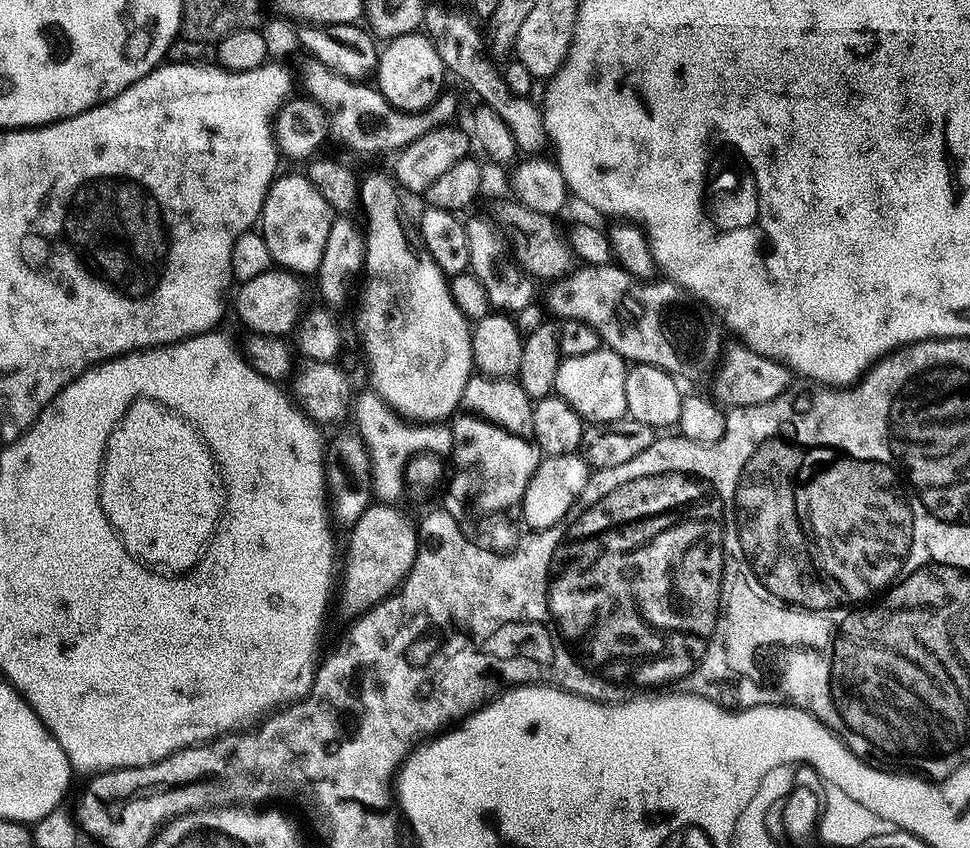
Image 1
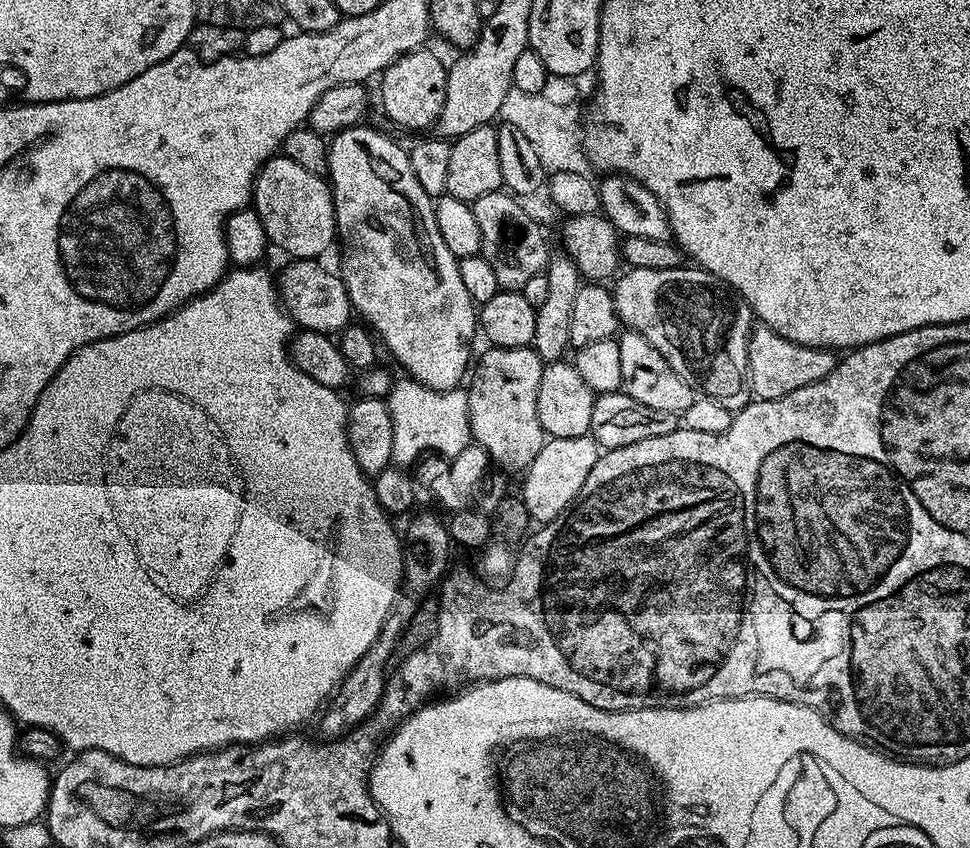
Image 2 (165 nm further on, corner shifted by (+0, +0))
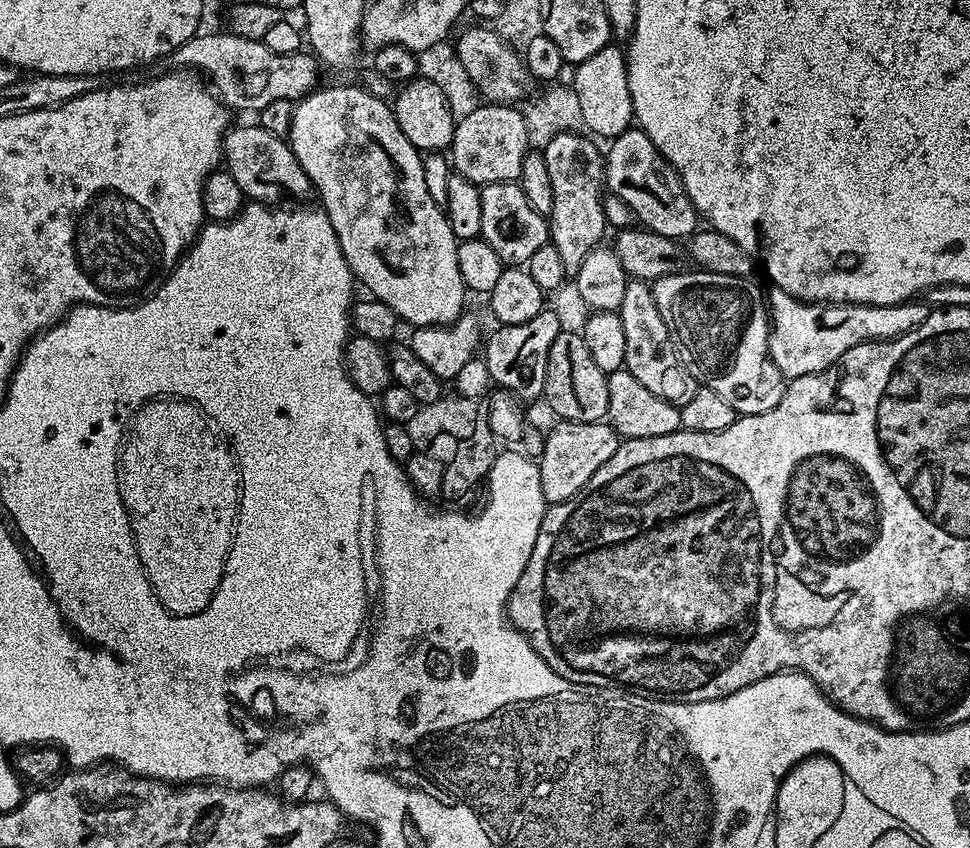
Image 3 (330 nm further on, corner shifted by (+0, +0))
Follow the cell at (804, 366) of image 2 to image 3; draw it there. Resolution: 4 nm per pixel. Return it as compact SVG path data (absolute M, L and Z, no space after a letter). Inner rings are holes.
M775 286L766 292L768 310L768 357L788 380L821 372L836 364L850 350L867 340L892 340L926 322L927 303L909 302L894 306L869 304L809 304Z

